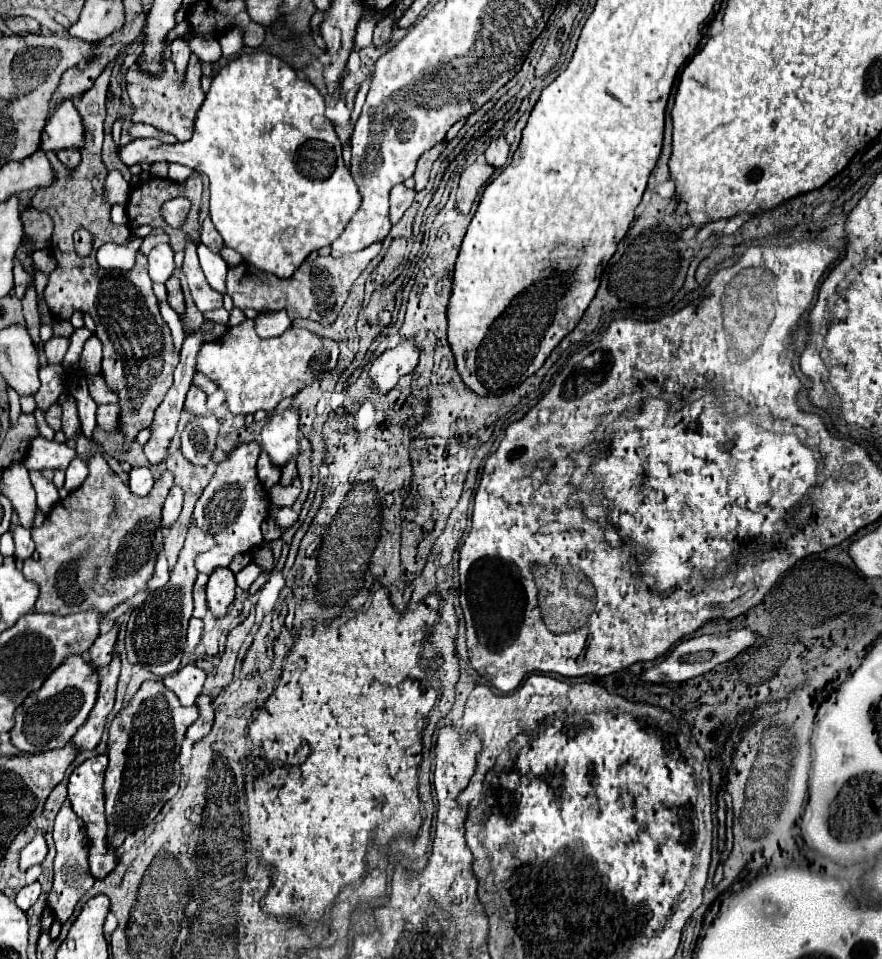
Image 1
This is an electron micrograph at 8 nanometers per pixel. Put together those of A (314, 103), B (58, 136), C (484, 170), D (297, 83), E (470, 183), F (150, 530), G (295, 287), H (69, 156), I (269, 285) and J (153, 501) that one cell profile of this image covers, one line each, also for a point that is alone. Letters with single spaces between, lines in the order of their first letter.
A D
B
C E
F J
G I
H

